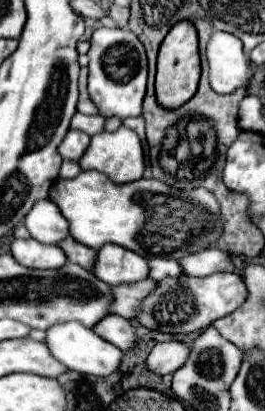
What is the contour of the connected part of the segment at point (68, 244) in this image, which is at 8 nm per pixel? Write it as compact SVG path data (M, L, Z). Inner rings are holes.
M68 236L68 240L64 238L62 242L58 242L58 246L64 250L64 254L66 254L68 262L80 264L80 266L82 266L82 268L86 268L86 270L90 270L90 268L92 268L92 264L94 264L94 250L86 248L84 244L76 242L76 240L74 240L74 238L70 238L70 236Z

